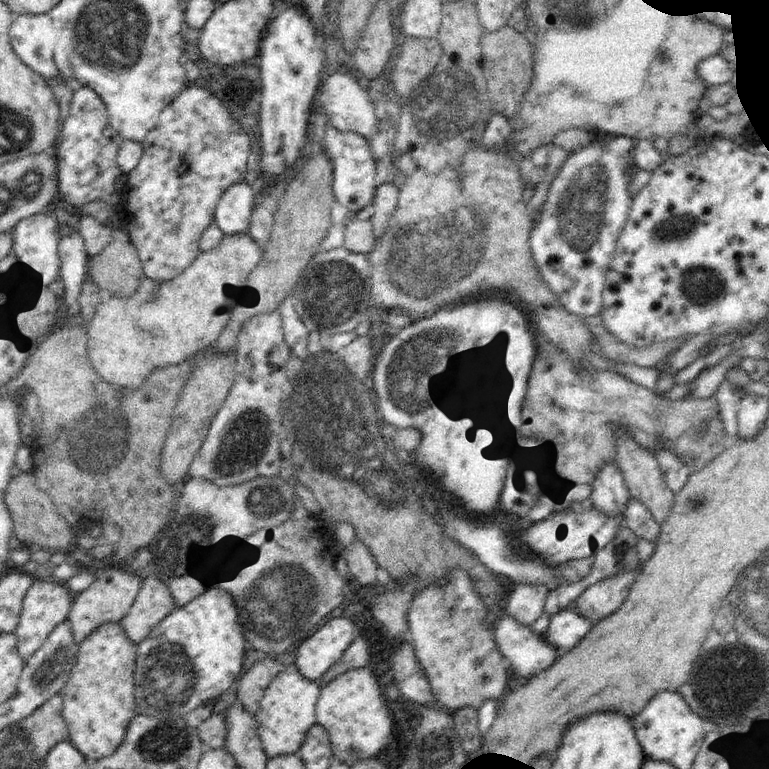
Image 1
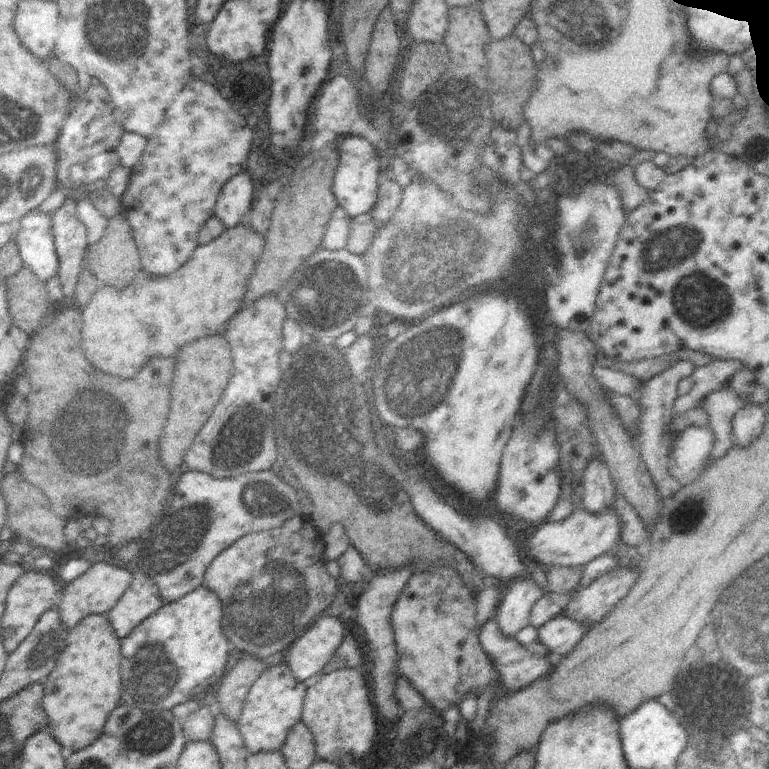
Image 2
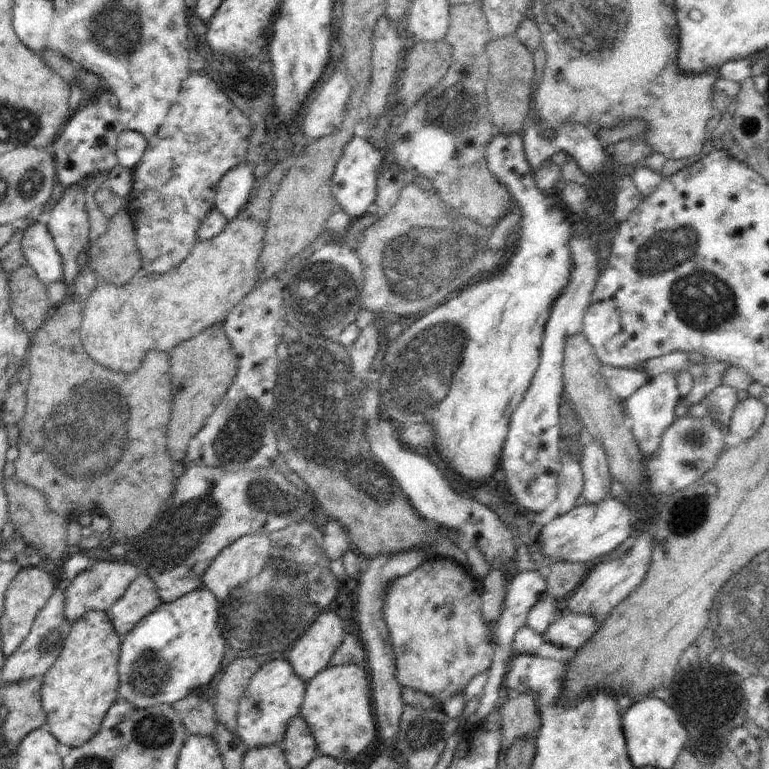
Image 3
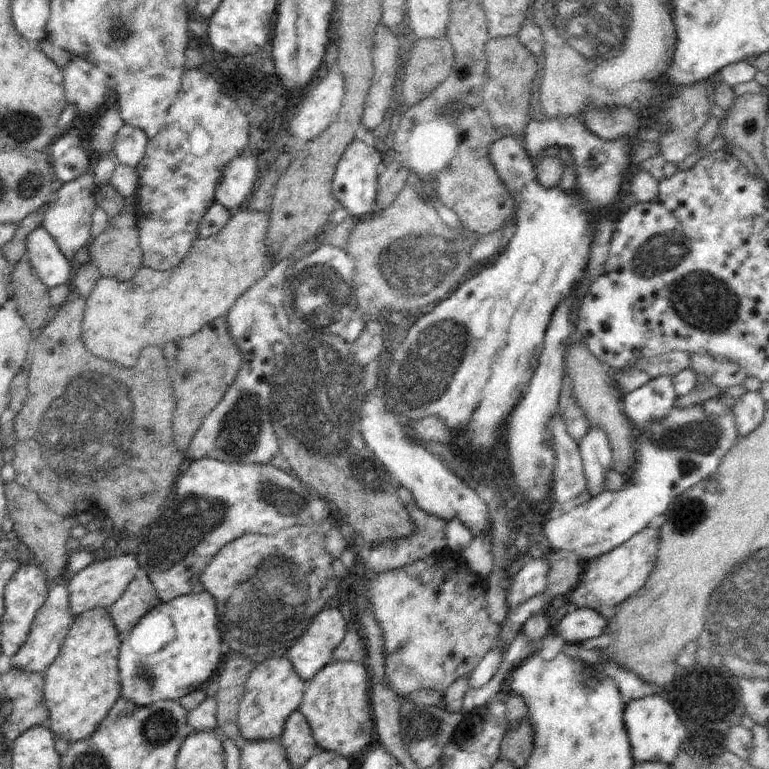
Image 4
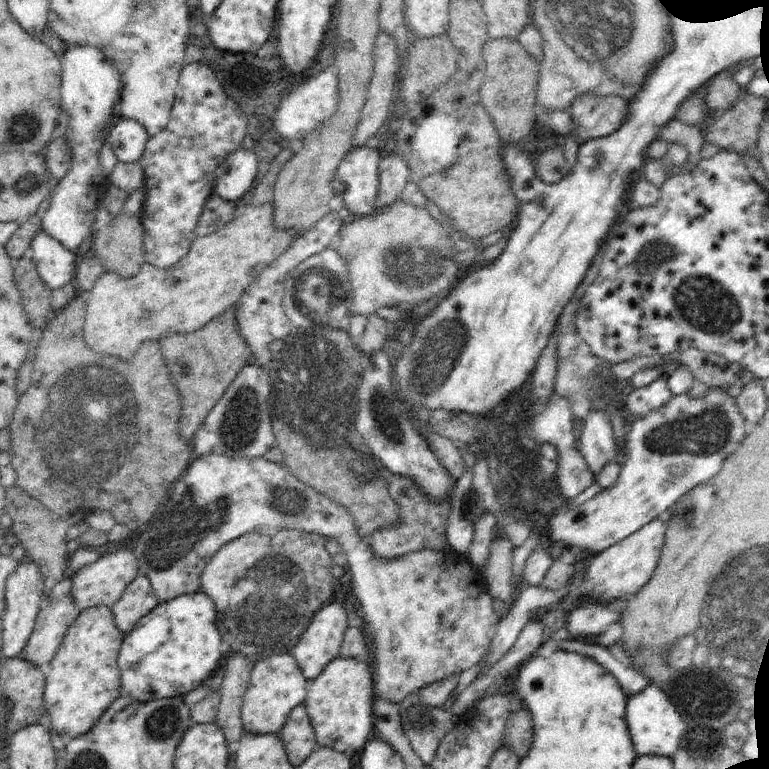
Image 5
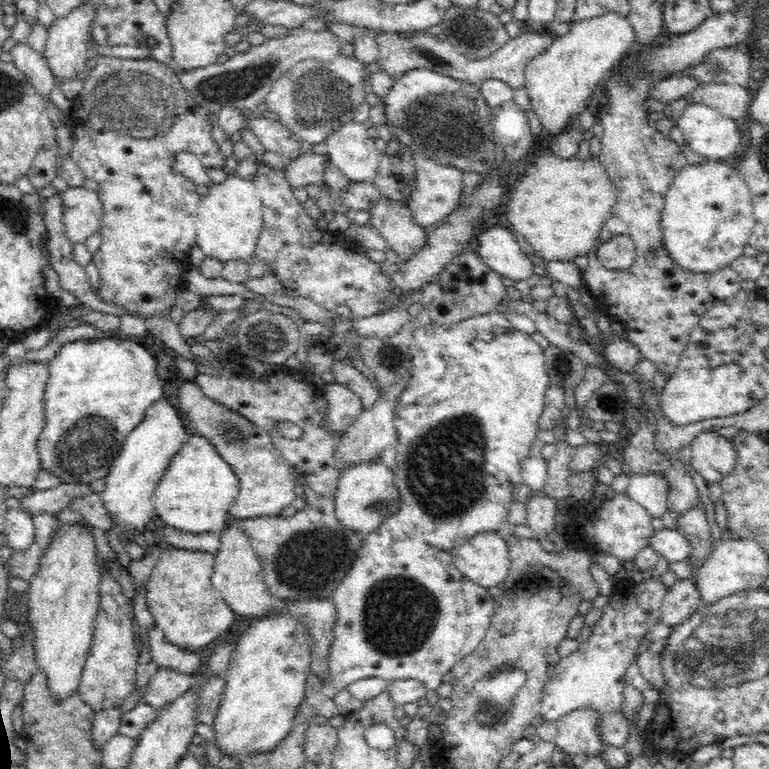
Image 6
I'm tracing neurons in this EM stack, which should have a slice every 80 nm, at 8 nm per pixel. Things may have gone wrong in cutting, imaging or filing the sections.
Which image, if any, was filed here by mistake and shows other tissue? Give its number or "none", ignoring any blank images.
6

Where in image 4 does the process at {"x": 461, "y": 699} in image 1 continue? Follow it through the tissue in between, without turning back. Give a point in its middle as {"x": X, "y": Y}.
{"x": 434, "y": 616}

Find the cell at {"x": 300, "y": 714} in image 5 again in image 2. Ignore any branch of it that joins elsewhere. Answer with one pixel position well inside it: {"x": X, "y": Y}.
{"x": 299, "y": 749}

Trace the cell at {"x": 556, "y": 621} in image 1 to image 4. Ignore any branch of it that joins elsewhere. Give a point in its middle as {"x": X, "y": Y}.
{"x": 577, "y": 627}

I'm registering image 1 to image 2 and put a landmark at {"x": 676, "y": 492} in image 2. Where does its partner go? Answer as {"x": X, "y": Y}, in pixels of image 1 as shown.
{"x": 685, "y": 477}

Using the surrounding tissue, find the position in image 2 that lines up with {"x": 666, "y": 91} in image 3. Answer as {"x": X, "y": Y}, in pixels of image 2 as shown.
{"x": 666, "y": 91}

